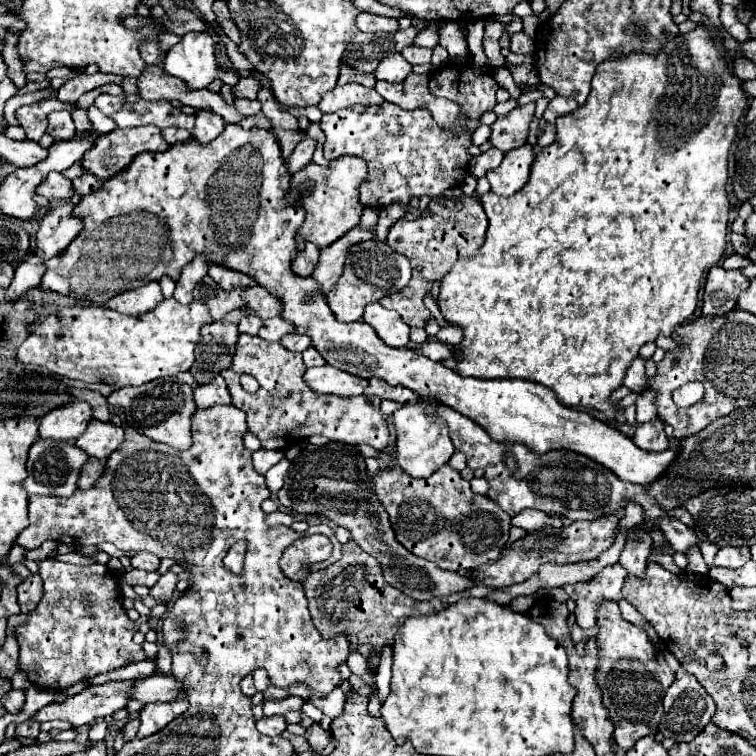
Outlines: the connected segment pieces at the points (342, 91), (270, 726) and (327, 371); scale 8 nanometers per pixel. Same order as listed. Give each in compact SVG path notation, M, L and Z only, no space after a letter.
M344 84L344 86L336 86L334 90L330 90L326 94L326 98L322 98L322 102L318 104L318 108L324 112L324 114L330 114L330 112L336 112L340 108L350 108L354 104L362 104L362 106L370 106L370 104L382 104L382 96L372 88L372 90L366 90L362 84Z
M264 716L256 724L258 724L258 730L266 736L278 736L286 730L286 718L284 716Z
M328 364L320 368L308 368L304 374L304 382L316 394L334 394L334 396L358 396L368 386L368 380L362 380Z

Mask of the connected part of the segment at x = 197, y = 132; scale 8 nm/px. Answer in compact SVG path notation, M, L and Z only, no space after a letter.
M200 110L196 114L196 126L192 130L192 138L198 140L198 142L202 142L202 144L208 144L216 136L222 134L224 126L226 126L226 122L218 114L214 114L210 110Z

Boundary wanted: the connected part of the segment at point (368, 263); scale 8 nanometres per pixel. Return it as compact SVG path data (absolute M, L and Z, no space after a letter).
M378 240L362 242L350 250L344 266L344 274L336 282L336 286L326 294L328 306L332 308L334 316L340 322L356 322L362 318L364 306L370 302L378 302L384 296L390 296L398 290L402 290L410 280L410 262L408 258L402 258L394 250L390 250L388 244L382 244Z

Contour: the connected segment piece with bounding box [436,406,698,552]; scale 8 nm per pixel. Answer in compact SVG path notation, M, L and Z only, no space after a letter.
M438 406L436 414L448 424L454 448L466 454L468 468L484 470L484 478L490 484L488 498L492 498L510 516L516 516L524 508L534 508L546 514L562 514L572 522L598 520L602 516L618 512L626 504L638 504L644 512L644 520L654 522L662 530L674 552L686 552L688 546L698 544L694 530L666 514L660 504L644 490L644 486L618 480L618 476L614 476L608 468L582 454L570 450L552 450L546 454L538 454L528 450L524 444L492 440L476 422L466 420L466 416L450 410L448 406Z

